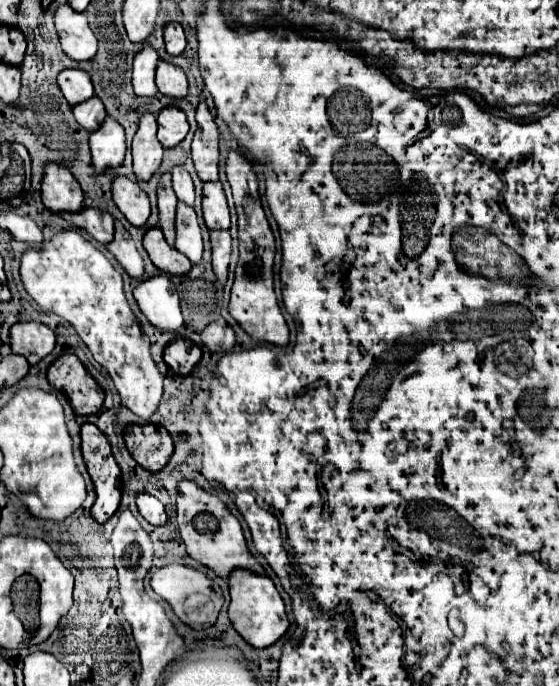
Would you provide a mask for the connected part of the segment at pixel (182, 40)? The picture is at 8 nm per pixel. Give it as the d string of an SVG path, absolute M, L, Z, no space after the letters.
M168 23L164 29L164 41L166 41L166 51L170 55L182 55L186 49L186 35L180 27L180 23Z

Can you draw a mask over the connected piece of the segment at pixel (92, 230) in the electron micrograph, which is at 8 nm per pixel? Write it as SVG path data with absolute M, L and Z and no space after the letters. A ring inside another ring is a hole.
M82 209L80 213L64 213L62 217L104 245L114 239L114 219L108 213L98 209Z

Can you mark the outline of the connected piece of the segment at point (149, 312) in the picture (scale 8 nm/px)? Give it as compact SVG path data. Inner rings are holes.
M156 275L134 289L134 299L146 319L162 333L180 331L184 325L176 285L168 275Z

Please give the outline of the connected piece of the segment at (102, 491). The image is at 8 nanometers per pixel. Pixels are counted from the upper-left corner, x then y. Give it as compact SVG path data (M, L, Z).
M92 423L82 425L82 455L96 487L96 503L92 507L92 517L98 523L106 523L120 505L122 473L112 457L108 439Z

